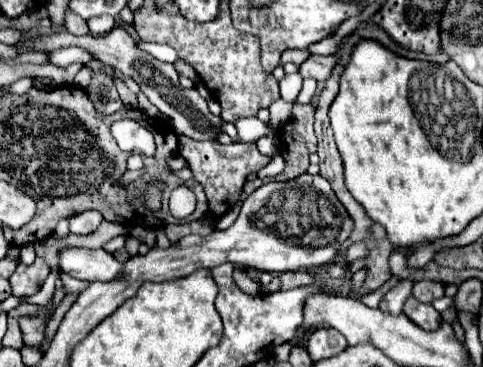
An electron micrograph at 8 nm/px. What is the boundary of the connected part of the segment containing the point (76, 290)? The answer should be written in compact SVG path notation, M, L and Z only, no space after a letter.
M62 274L60 280L62 280L64 288L66 288L66 294L80 294L80 292L84 292L90 286L90 282L82 282L82 280L70 278L68 274Z

